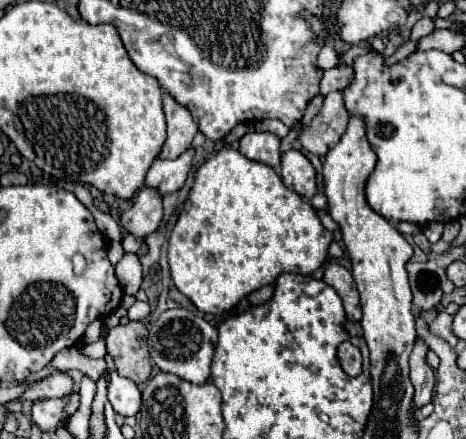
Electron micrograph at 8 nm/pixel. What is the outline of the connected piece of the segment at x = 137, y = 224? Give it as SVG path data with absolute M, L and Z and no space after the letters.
M144 186L136 198L136 202L122 212L122 226L134 234L136 238L144 240L150 232L154 232L164 216L164 206L162 206L162 194L156 188Z

